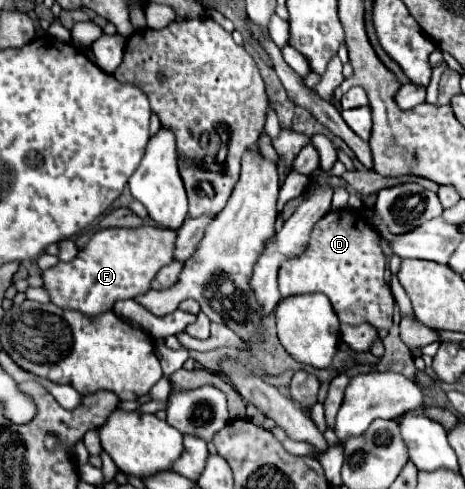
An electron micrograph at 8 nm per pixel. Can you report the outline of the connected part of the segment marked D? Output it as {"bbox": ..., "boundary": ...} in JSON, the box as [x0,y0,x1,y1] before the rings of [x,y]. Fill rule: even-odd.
{"bbox":[278,211,394,331],"boundary":[[[330,211],[314,225],[306,251],[284,263],[278,273],[280,293],[284,299],[306,293],[324,293],[342,323],[368,323],[388,331],[392,327],[394,295],[386,279],[386,257],[380,249],[380,233],[356,213],[362,211]]]}

